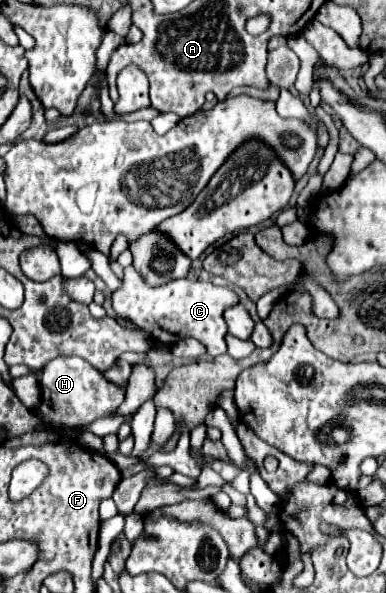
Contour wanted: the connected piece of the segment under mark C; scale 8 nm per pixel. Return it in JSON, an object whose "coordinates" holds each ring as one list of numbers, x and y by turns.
{"coordinates":[[129,265,125,269,123,283,119,291,113,293,113,309,117,315,129,317,133,323,137,323,141,329,149,331,149,335,163,345,169,345,169,313,173,315,173,333,179,337,193,337,201,341,207,347,207,355,217,357,221,353,227,353,227,325,223,321,223,309,229,305,239,303,239,297,233,293,233,289,213,285,211,281,189,281,189,279,179,279,173,283,167,283,163,287,149,287,141,275]]}

